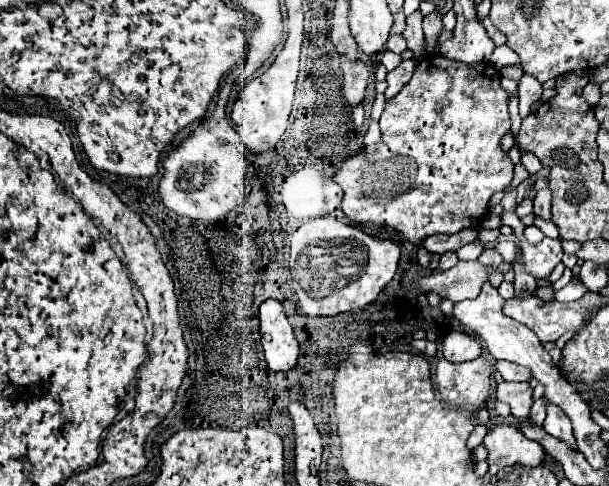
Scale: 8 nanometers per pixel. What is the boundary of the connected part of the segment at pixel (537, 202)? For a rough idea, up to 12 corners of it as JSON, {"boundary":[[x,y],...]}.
{"boundary":[[539,189],[533,199],[533,213],[551,217],[551,191]]}

